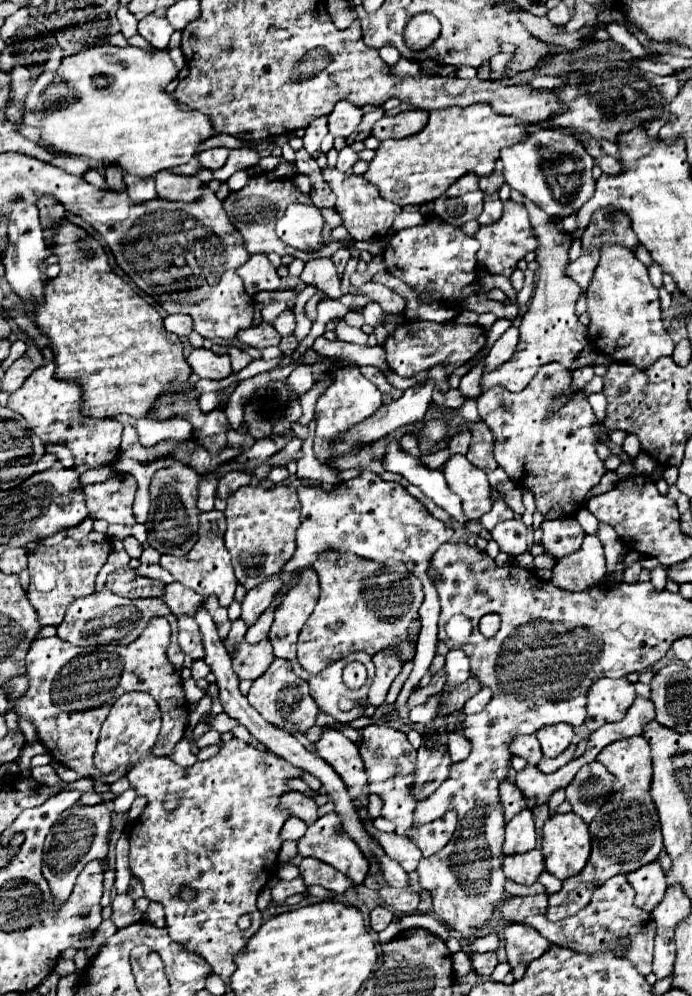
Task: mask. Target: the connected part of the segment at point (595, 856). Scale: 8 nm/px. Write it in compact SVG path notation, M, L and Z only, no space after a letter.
M642 737L620 739L604 747L604 751L600 751L598 755L598 761L610 773L616 775L614 791L618 791L620 795L616 795L610 803L606 803L598 811L596 819L590 823L592 853L584 871L580 871L580 875L572 879L566 879L558 893L548 895L546 919L552 921L560 921L570 915L576 915L580 909L584 909L590 903L590 897L596 887L604 885L610 877L618 873L632 873L644 863L654 861L664 849L658 813L648 793L650 779L652 779L652 757L650 757L648 743Z

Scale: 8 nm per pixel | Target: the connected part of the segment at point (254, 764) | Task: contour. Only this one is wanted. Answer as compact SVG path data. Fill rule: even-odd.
M128 691L116 699L110 707L106 721L102 723L94 763L100 773L116 771L116 767L128 767L126 779L136 789L138 795L148 799L138 821L130 829L130 869L144 885L146 897L158 901L166 911L166 929L172 941L184 945L188 951L202 955L212 971L222 979L230 979L236 971L234 955L244 951L248 939L262 925L262 915L256 911L256 897L268 879L276 873L276 857L282 847L278 837L282 825L290 817L278 809L278 799L282 793L290 791L286 781L298 777L300 769L286 763L282 757L258 751L248 747L248 743L239 743L239 739L224 743L224 747L206 761L196 761L192 767L180 767L168 757L152 755L152 747L160 733L160 711L158 703L140 691ZM182 885L196 889L196 899L186 903L176 899L176 893ZM242 913L254 915L250 929L240 931L236 921Z

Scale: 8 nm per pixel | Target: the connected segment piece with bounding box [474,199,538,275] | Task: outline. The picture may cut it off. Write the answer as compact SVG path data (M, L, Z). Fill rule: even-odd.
M508 199L504 203L504 213L502 213L502 217L496 223L480 225L480 229L474 235L474 239L480 243L480 251L476 253L478 261L482 261L482 265L486 267L486 271L496 273L496 275L512 273L514 271L514 265L520 259L524 259L526 253L534 251L536 245L538 245L536 243L536 237L534 237L534 231L530 227L530 221L528 221L526 207L522 203L512 201L512 199Z

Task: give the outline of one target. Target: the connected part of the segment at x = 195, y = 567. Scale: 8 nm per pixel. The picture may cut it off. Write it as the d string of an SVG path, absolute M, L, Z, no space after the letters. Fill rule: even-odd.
M204 511L200 513L200 527L198 527L198 541L194 543L194 547L180 559L176 559L174 555L162 555L160 557L160 565L182 585L190 587L192 591L208 597L208 595L216 595L222 607L228 607L234 599L234 591L236 591L236 577L232 571L232 563L230 563L230 553L224 547L224 531L222 531L222 523L224 521L212 521L212 511Z

